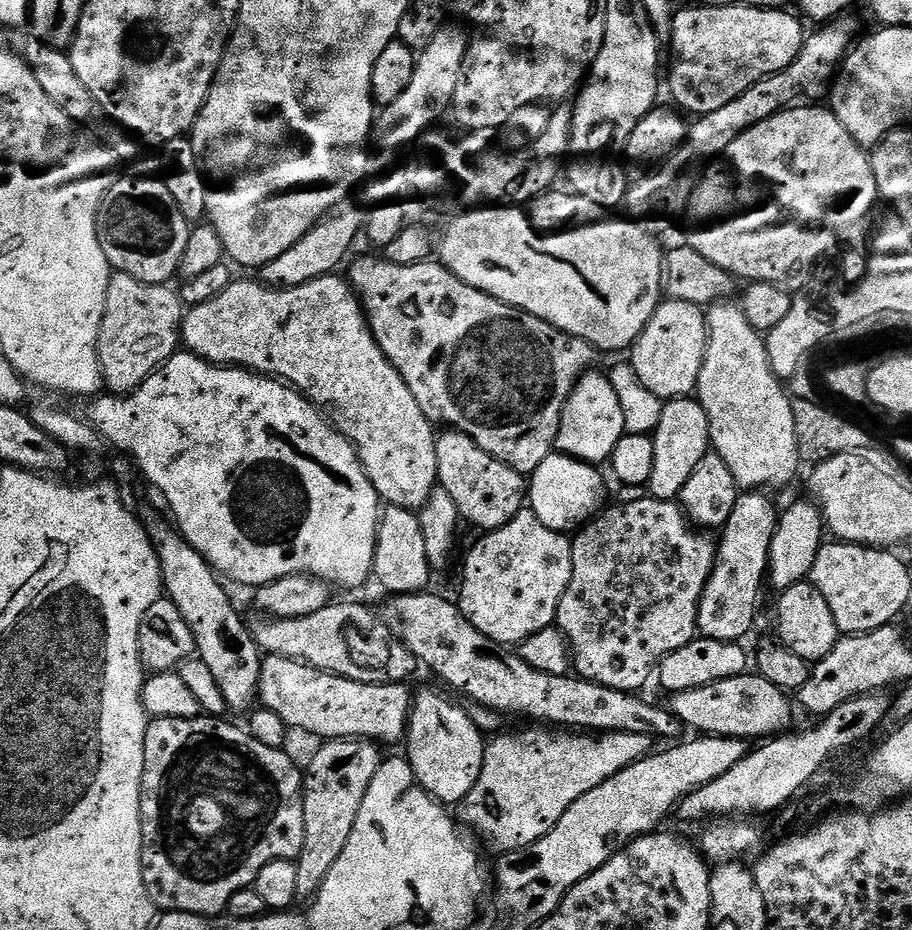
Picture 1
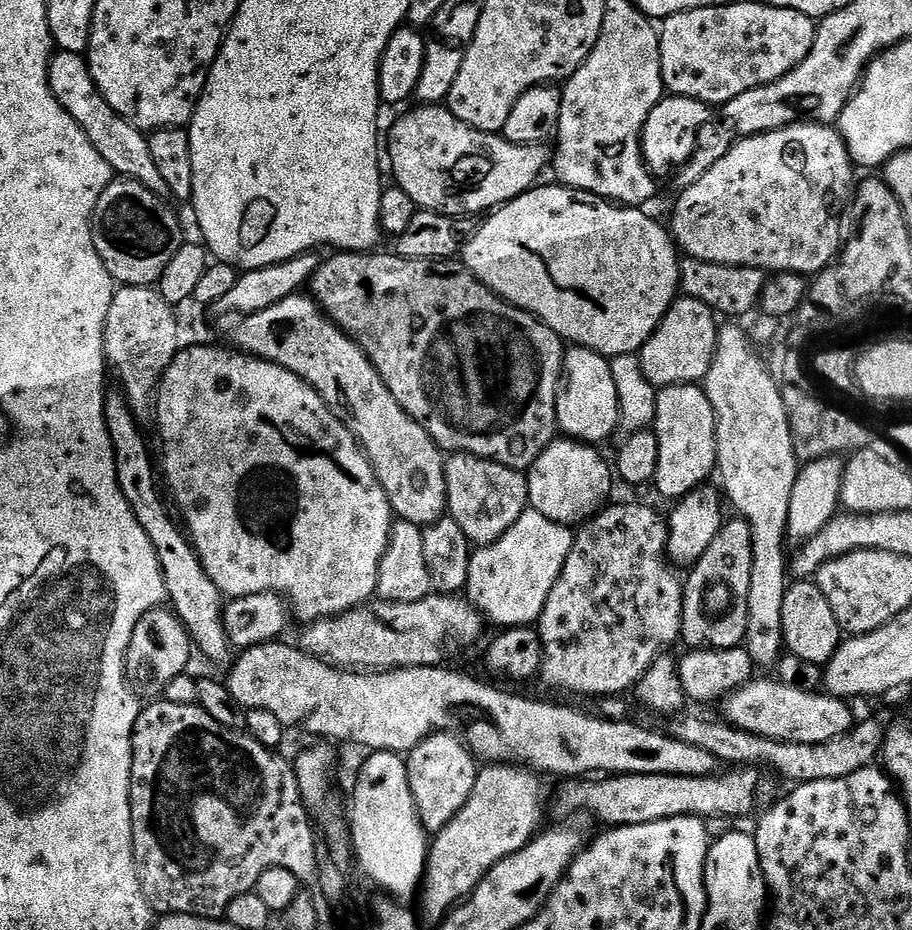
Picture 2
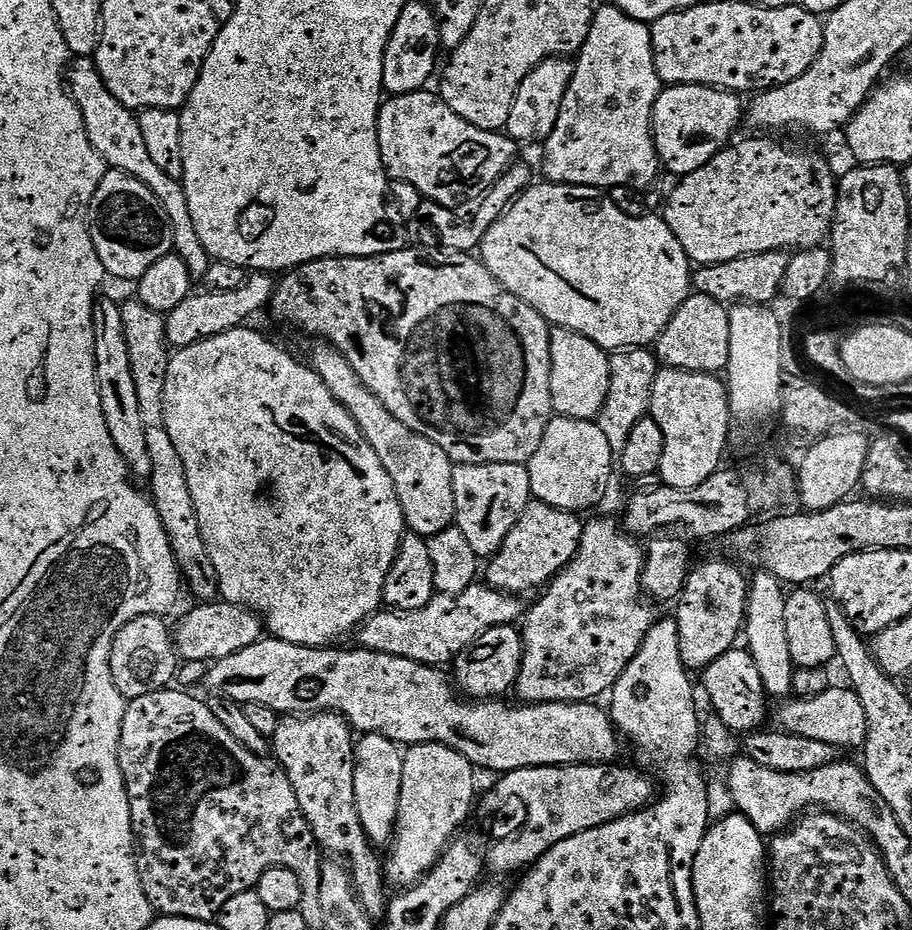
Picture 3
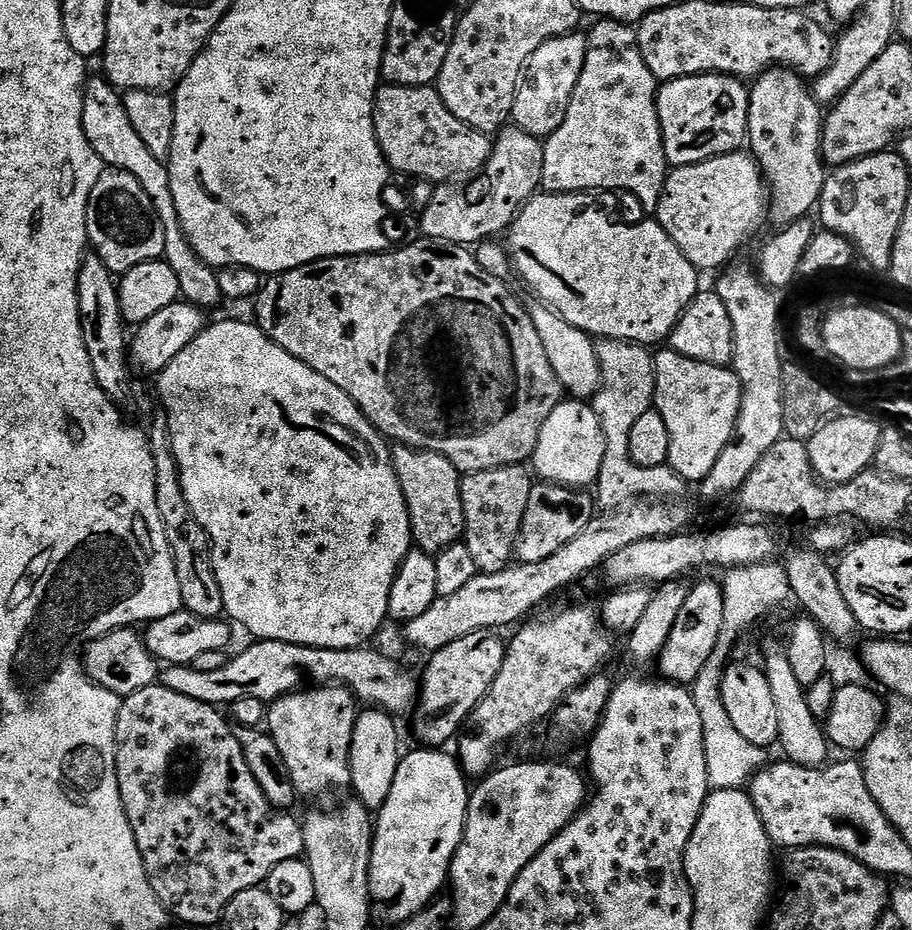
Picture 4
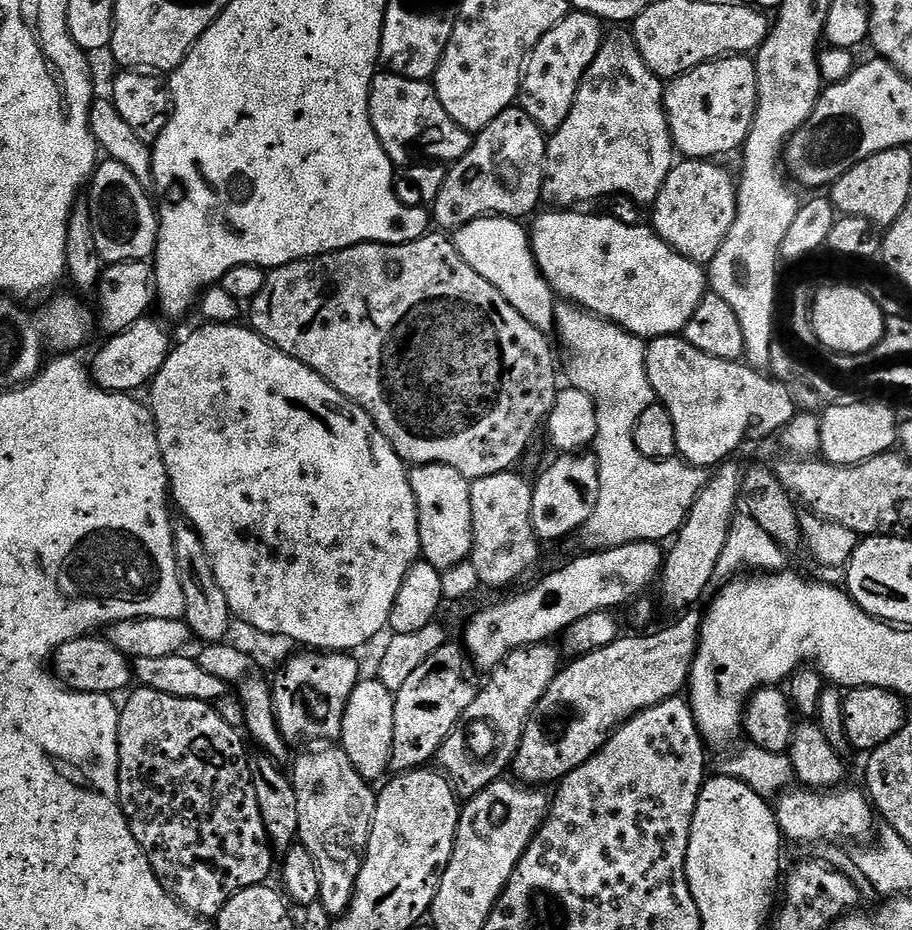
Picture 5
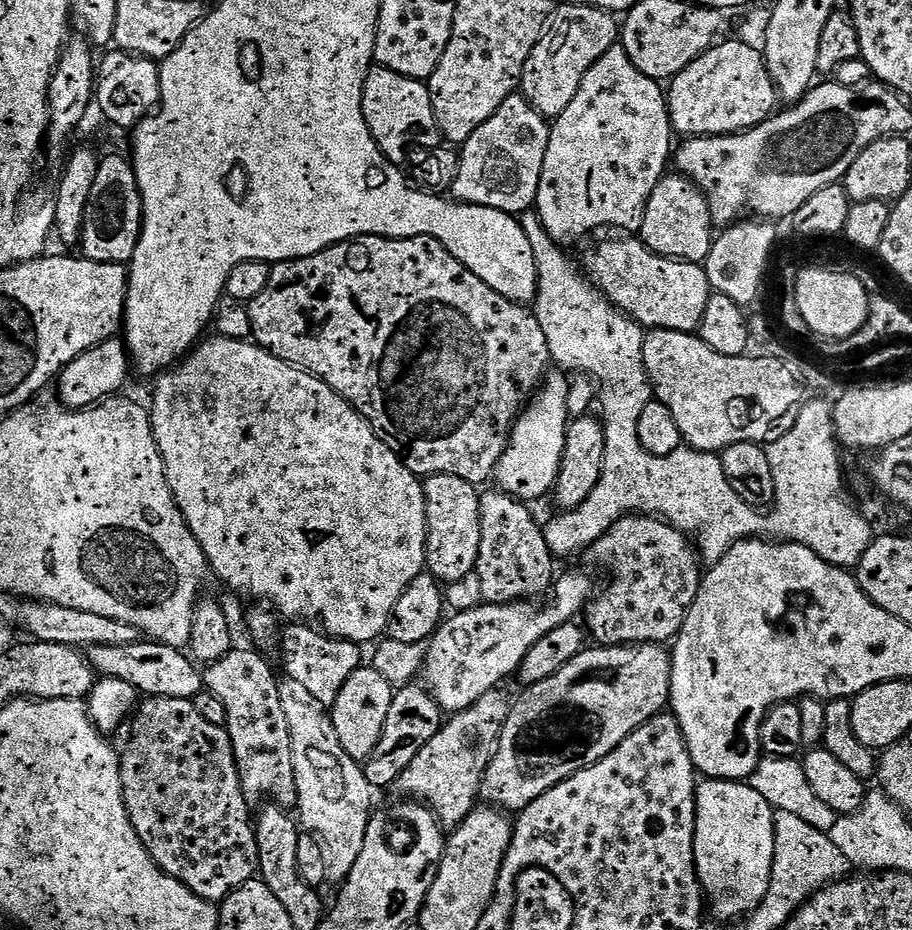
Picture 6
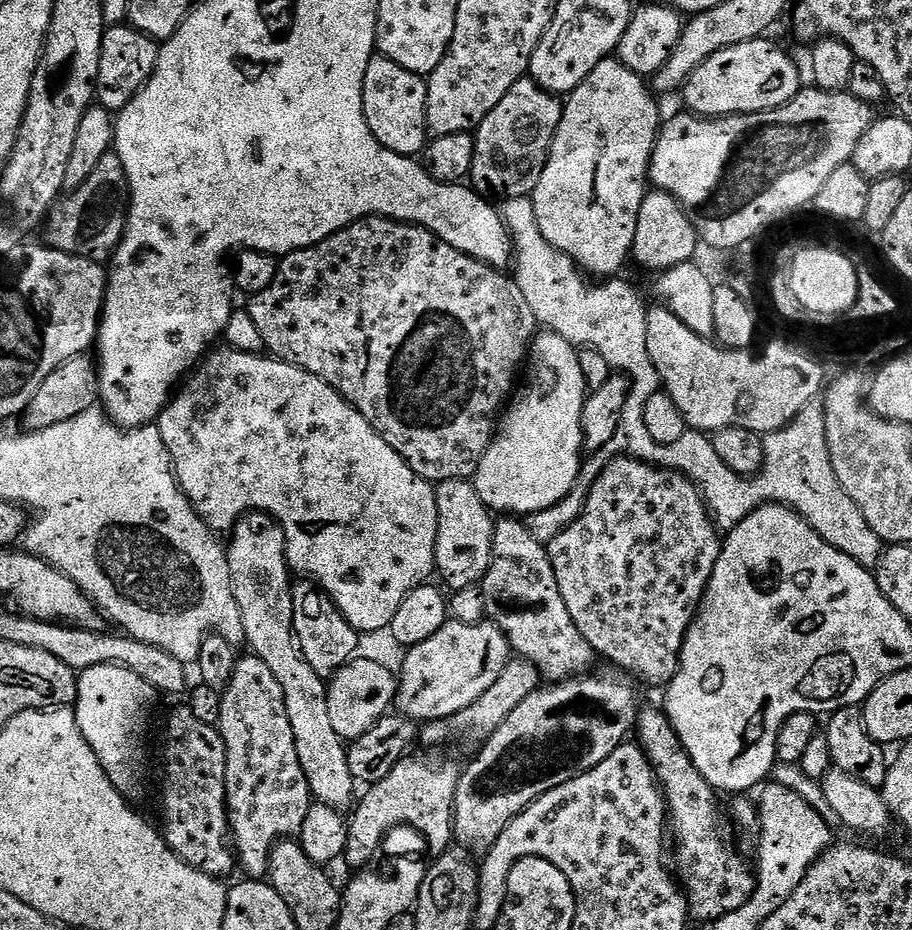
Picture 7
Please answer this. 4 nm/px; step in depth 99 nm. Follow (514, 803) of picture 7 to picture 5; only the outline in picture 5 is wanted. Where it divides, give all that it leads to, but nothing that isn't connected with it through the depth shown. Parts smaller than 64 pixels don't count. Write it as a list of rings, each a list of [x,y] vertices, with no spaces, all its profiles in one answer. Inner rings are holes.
[[[688,610],[683,613],[684,616],[681,620],[676,620],[673,624],[665,626],[661,632],[656,632],[653,636],[644,636],[648,634],[632,634],[636,636],[628,636],[628,634],[621,635],[620,639],[615,640],[610,646],[602,646],[602,650],[594,650],[590,654],[585,656],[577,656],[571,661],[572,664],[569,666],[561,667],[560,671],[556,673],[555,678],[550,682],[550,686],[546,690],[546,694],[542,694],[542,698],[538,702],[538,706],[534,706],[534,710],[530,714],[530,718],[526,722],[526,726],[522,730],[522,738],[520,739],[520,745],[516,751],[515,756],[512,757],[512,763],[510,765],[511,771],[514,773],[517,781],[523,782],[529,786],[548,786],[553,782],[559,782],[564,777],[569,776],[571,772],[578,766],[582,766],[588,761],[591,756],[600,750],[600,747],[606,743],[608,737],[624,724],[632,716],[636,716],[642,710],[646,710],[650,706],[655,704],[661,704],[663,700],[675,700],[687,689],[688,686],[688,675],[692,673],[692,663],[696,657],[696,651],[698,650],[698,642],[700,641],[700,624],[702,621],[701,613],[696,610]]]

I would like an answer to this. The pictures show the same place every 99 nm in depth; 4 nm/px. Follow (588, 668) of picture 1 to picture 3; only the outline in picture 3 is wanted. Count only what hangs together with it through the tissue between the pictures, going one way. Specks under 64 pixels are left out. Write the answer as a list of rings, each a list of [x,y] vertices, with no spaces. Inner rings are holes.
[[[588,520],[584,526],[584,533],[580,539],[580,545],[576,551],[576,556],[565,566],[560,573],[553,576],[550,583],[543,589],[540,601],[536,605],[527,609],[526,615],[522,620],[522,635],[524,638],[524,657],[522,658],[522,670],[520,676],[516,680],[514,689],[515,695],[520,695],[519,699],[526,704],[578,704],[581,702],[592,702],[603,694],[611,693],[613,686],[618,682],[618,678],[622,678],[622,670],[626,670],[626,666],[630,666],[630,662],[634,658],[634,654],[638,654],[638,650],[642,646],[642,642],[646,638],[646,634],[653,626],[658,623],[658,615],[651,603],[642,595],[640,591],[640,572],[644,569],[644,561],[646,559],[645,549],[642,547],[641,541],[637,537],[622,530],[619,523],[616,524],[612,520]]]

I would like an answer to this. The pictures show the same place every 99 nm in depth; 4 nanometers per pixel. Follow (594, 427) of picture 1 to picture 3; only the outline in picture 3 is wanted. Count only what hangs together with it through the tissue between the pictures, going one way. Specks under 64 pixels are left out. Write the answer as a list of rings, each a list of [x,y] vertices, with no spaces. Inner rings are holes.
[[[552,328],[550,338],[550,390],[552,391],[552,411],[557,416],[596,420],[602,406],[610,394],[610,356],[590,338],[574,330]]]

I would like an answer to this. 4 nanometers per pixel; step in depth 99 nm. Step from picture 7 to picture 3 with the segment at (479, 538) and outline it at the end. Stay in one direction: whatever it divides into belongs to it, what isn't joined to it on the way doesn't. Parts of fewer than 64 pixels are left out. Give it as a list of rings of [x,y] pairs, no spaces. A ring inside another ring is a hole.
[[[320,346],[312,352],[310,367],[324,380],[324,384],[338,398],[342,406],[358,422],[366,442],[374,446],[374,454],[386,466],[386,474],[390,474],[390,482],[394,482],[394,490],[398,494],[398,502],[402,506],[404,522],[409,533],[425,538],[434,534],[442,534],[442,530],[453,527],[456,522],[454,510],[454,461],[442,450],[442,446],[434,446],[430,438],[422,438],[422,434],[414,434],[410,426],[402,426],[378,402],[378,398],[354,374],[350,362],[336,348]]]

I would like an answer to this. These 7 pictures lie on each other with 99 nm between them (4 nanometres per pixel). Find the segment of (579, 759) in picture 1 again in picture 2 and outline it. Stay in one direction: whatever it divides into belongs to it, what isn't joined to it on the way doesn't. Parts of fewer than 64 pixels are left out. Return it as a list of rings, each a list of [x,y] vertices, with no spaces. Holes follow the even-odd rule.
[[[488,764],[481,767],[476,773],[474,790],[470,790],[470,798],[466,798],[466,806],[462,806],[431,841],[418,900],[432,904],[439,914],[447,913],[471,896],[496,863],[525,848],[541,827],[544,788],[539,779],[541,777],[527,766]]]

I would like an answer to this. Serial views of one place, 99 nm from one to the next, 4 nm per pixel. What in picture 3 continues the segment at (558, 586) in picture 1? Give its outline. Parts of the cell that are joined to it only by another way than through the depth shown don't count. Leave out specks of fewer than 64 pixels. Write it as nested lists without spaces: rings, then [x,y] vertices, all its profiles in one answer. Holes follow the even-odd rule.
[[[533,499],[526,506],[522,518],[518,518],[514,530],[506,534],[506,542],[502,542],[500,551],[487,561],[487,583],[509,594],[543,589],[576,556],[584,526],[585,521],[577,513],[558,510],[554,506],[546,506],[546,502]]]

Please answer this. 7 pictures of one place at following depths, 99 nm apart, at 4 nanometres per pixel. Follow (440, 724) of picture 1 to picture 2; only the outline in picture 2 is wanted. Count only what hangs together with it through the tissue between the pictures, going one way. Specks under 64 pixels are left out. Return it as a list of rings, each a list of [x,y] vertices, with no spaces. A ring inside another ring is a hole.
[[[437,732],[424,739],[414,751],[407,753],[406,763],[412,798],[424,824],[424,831],[429,834],[440,832],[452,821],[454,814],[466,806],[470,790],[474,790],[478,761],[457,736]]]

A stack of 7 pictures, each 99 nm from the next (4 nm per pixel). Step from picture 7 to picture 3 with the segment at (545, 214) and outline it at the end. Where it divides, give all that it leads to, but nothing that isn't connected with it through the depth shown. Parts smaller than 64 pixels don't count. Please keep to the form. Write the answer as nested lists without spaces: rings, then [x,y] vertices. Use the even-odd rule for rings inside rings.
[[[607,2],[601,3],[592,13],[592,25],[590,34],[586,38],[584,45],[580,47],[578,55],[574,60],[576,69],[574,78],[570,78],[570,86],[566,90],[566,98],[562,98],[562,110],[558,114],[558,126],[554,126],[554,134],[544,141],[542,151],[544,151],[544,172],[549,181],[554,184],[576,184],[597,190],[604,188],[648,188],[659,176],[662,176],[662,165],[660,156],[656,153],[656,143],[652,137],[652,111],[654,102],[660,97],[662,85],[658,78],[658,70],[654,66],[654,50],[652,49],[652,30],[643,20],[630,18],[622,10],[610,6]]]

